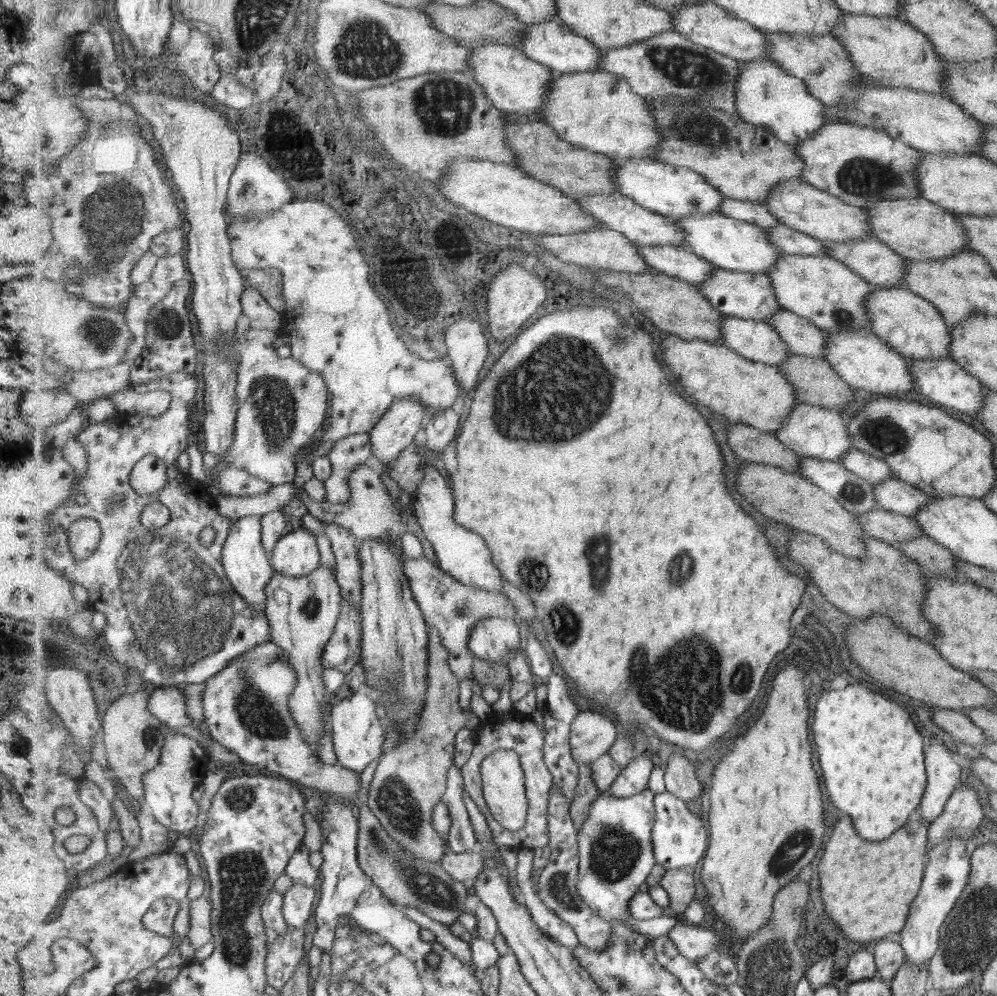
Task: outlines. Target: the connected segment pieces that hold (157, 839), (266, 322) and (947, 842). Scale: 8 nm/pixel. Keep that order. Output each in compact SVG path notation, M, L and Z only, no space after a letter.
M146 808L136 810L136 813L141 828L141 844L127 856L127 862L143 862L149 856L171 853L169 829Z
M256 286L246 287L242 298L244 314L250 319L252 329L280 330L285 322L283 314L277 312Z
M945 837L933 850L927 850L924 879L912 901L904 928L900 930L901 940L898 942L904 950L904 960L912 965L927 962L939 948L940 929L968 881L970 857L965 854L965 846L965 839Z

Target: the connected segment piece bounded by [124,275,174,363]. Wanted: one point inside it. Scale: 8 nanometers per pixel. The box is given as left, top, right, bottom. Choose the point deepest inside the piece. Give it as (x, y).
(137, 309)

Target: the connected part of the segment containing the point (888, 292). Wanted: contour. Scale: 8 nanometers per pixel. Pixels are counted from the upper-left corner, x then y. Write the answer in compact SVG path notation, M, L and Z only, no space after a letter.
M901 286L876 287L866 298L870 328L877 338L906 358L947 359L951 327L933 305Z

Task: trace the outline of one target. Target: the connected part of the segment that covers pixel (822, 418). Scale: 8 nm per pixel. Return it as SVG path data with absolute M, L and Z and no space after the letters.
M806 403L798 404L788 416L783 429L775 431L775 436L791 447L800 457L820 458L839 462L854 449L854 444L847 430L847 420L838 409L828 409Z

